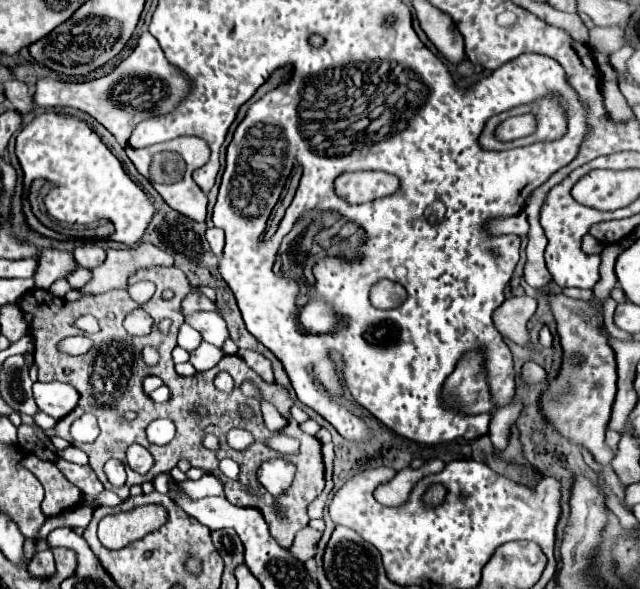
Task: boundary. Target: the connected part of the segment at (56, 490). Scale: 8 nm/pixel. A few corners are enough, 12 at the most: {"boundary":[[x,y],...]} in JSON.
{"boundary":[[54,463],[22,465],[46,489],[42,513],[56,517],[80,505],[82,491]]}

